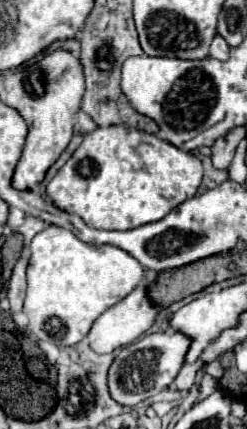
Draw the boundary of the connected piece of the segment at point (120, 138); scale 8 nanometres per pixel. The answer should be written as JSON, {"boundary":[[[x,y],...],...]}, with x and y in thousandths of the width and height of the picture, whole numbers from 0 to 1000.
{"boundary":[[[449,291],[393,296],[385,305],[344,315],[296,366],[239,394],[239,403],[190,431],[190,455],[239,487],[320,501],[360,529],[514,538],[660,510],[692,487],[709,487],[725,473],[798,450],[814,413],[822,385],[781,357],[676,333],[636,315],[563,301],[522,301],[514,291]]]}

